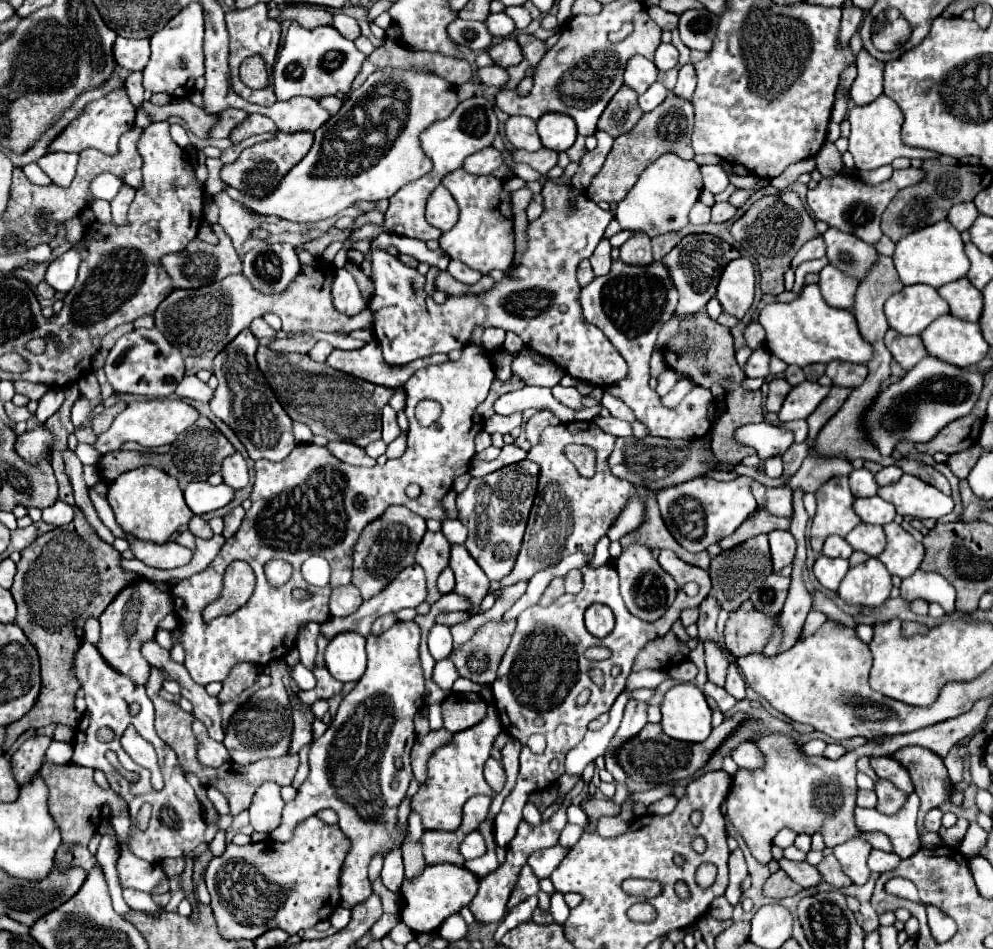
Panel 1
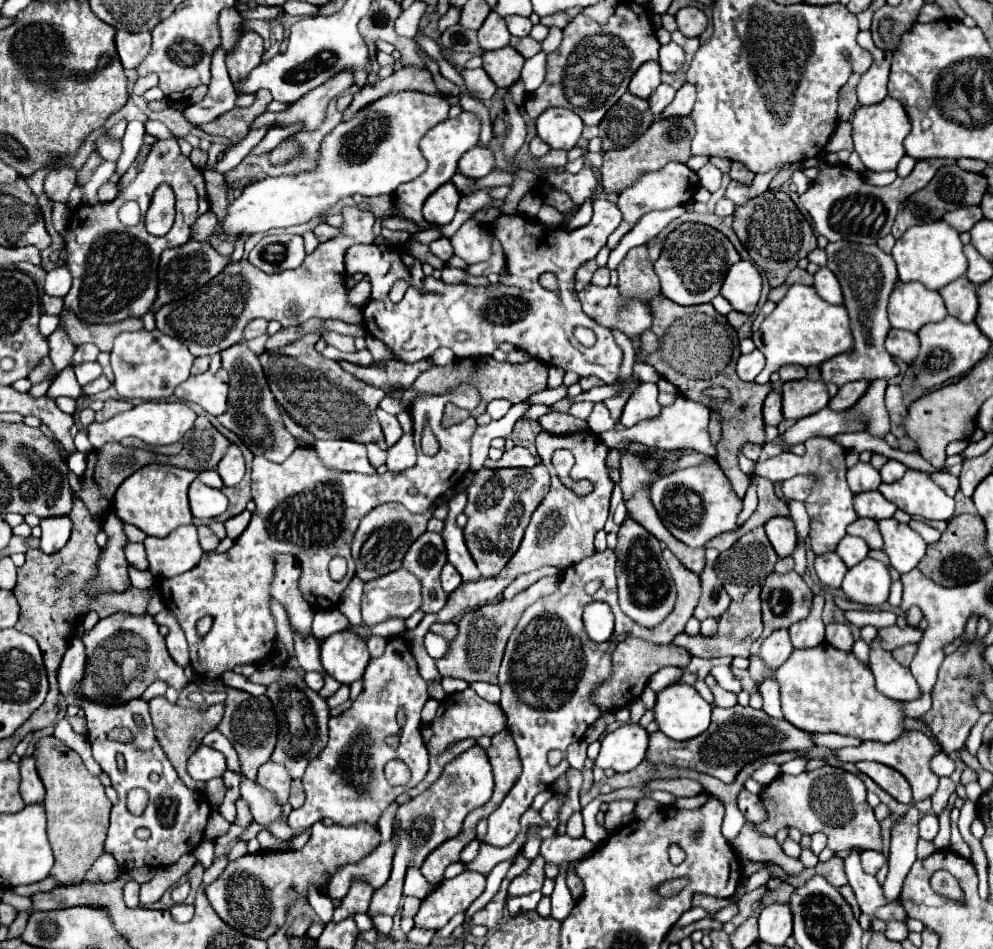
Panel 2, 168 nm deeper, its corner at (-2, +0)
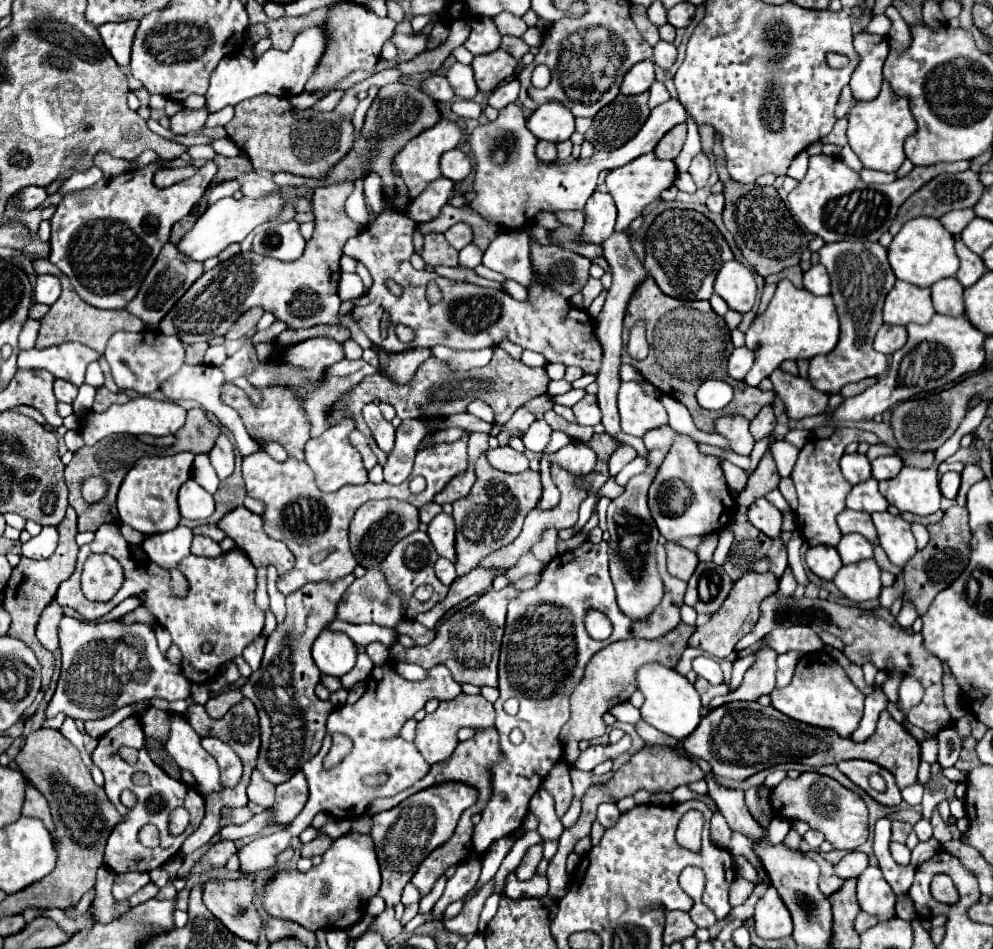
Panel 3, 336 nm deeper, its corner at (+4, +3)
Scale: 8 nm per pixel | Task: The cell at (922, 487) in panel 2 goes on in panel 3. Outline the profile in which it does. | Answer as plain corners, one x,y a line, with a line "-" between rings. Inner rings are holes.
937,463
927,469
903,467
897,477
879,483
881,495
901,513
931,515
939,509
941,491
937,479

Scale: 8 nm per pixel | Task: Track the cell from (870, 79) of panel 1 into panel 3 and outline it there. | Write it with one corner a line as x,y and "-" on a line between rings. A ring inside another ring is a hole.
861,31
859,35
855,35
853,45
861,61
853,71
849,85
857,101
871,101
881,91
881,83
883,83
881,69
889,53
889,43
881,35
869,35

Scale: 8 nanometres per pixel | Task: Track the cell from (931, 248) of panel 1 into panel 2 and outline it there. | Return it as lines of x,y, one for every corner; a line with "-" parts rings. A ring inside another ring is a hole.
931,222
921,226
911,226
893,246
891,256
897,262
897,272
901,282
921,282
931,290
941,290
949,282
965,276
967,258
963,254
963,244
959,240
959,232
947,222

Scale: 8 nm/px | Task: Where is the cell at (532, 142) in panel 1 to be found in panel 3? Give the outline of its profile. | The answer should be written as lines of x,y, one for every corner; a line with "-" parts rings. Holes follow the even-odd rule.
539,141
537,157
547,161
547,163
555,163
557,161
557,145
551,141

